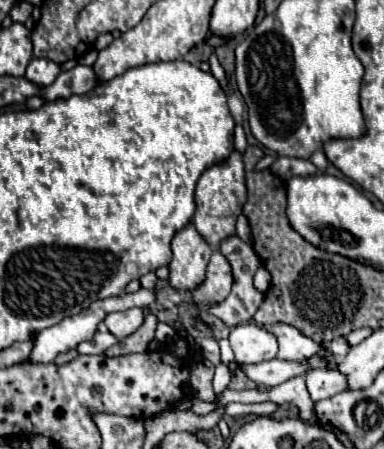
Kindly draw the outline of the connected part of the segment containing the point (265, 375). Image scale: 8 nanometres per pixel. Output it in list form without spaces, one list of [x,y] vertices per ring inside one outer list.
[[[318,357],[310,359],[310,361],[302,361],[302,363],[292,363],[292,361],[280,361],[280,359],[270,359],[270,361],[262,361],[258,365],[240,365],[242,373],[256,381],[258,385],[266,385],[266,387],[276,387],[284,381],[288,381],[290,377],[308,373],[316,367],[326,367],[326,363]]]

